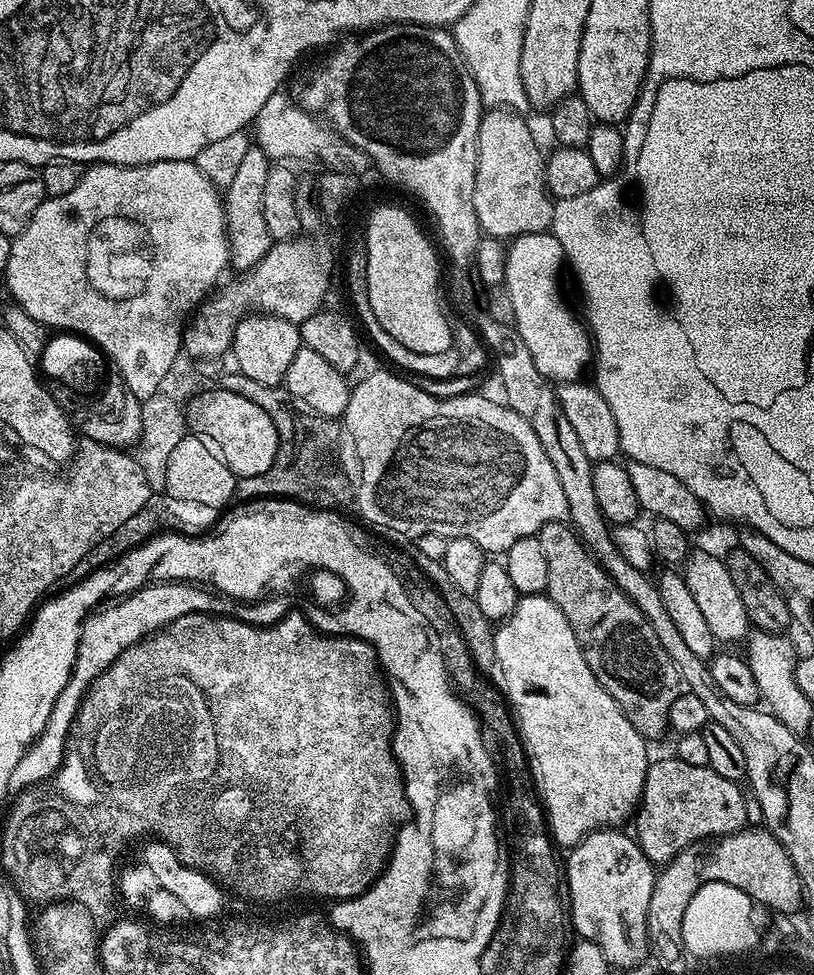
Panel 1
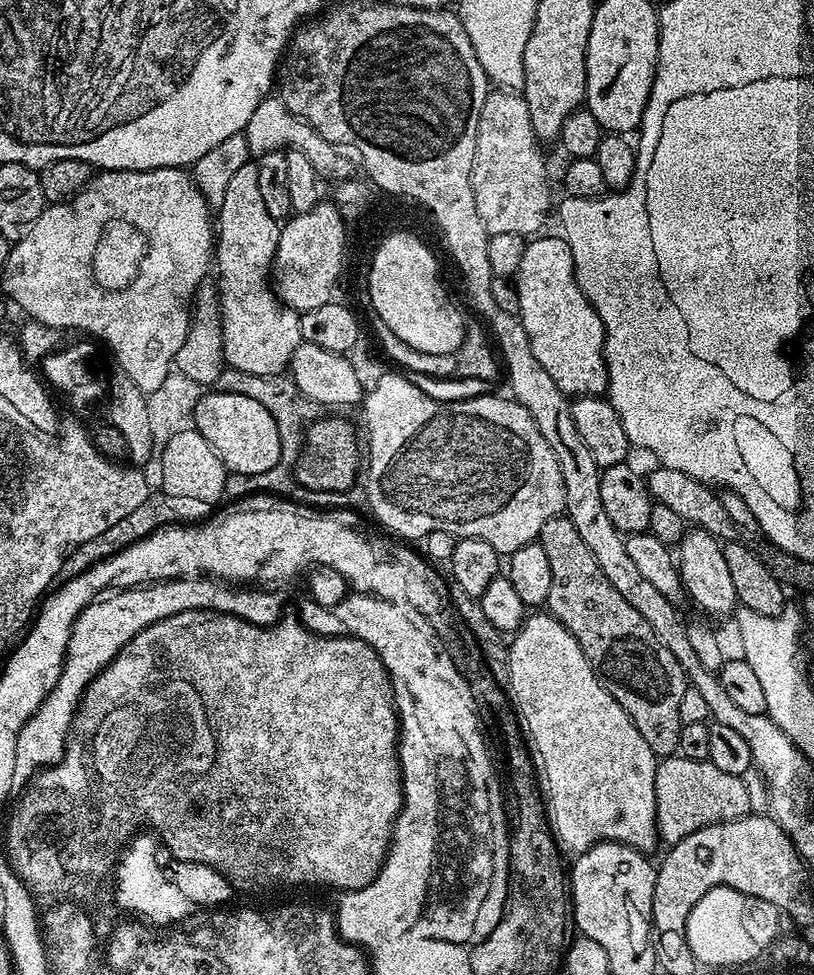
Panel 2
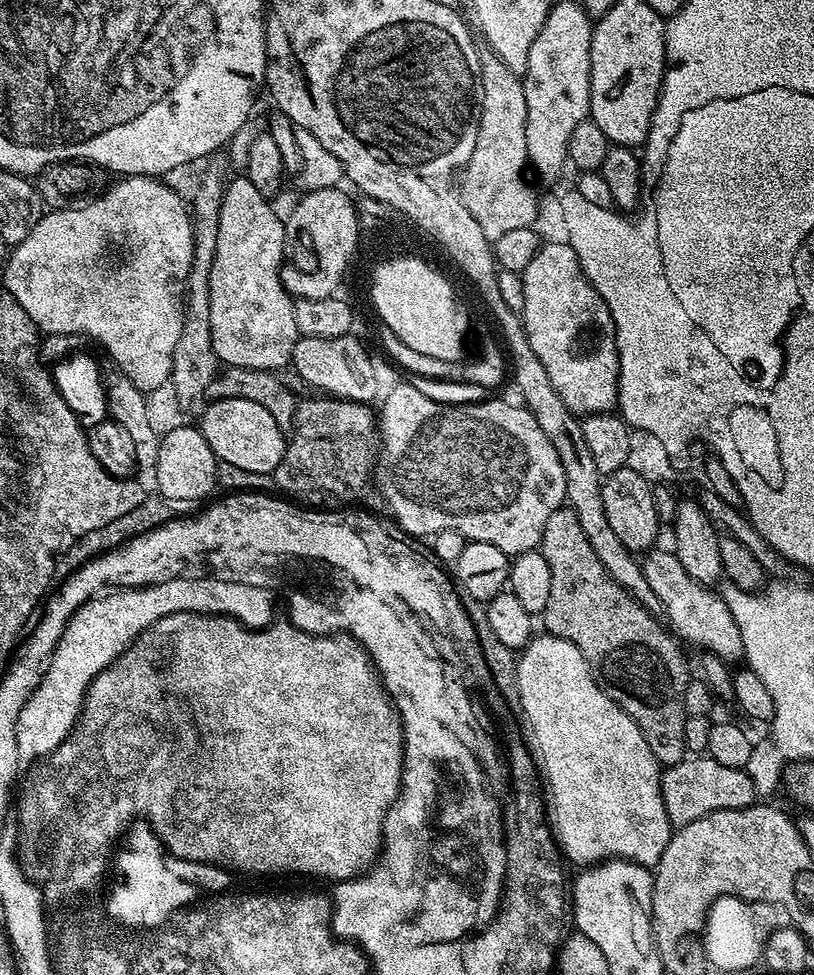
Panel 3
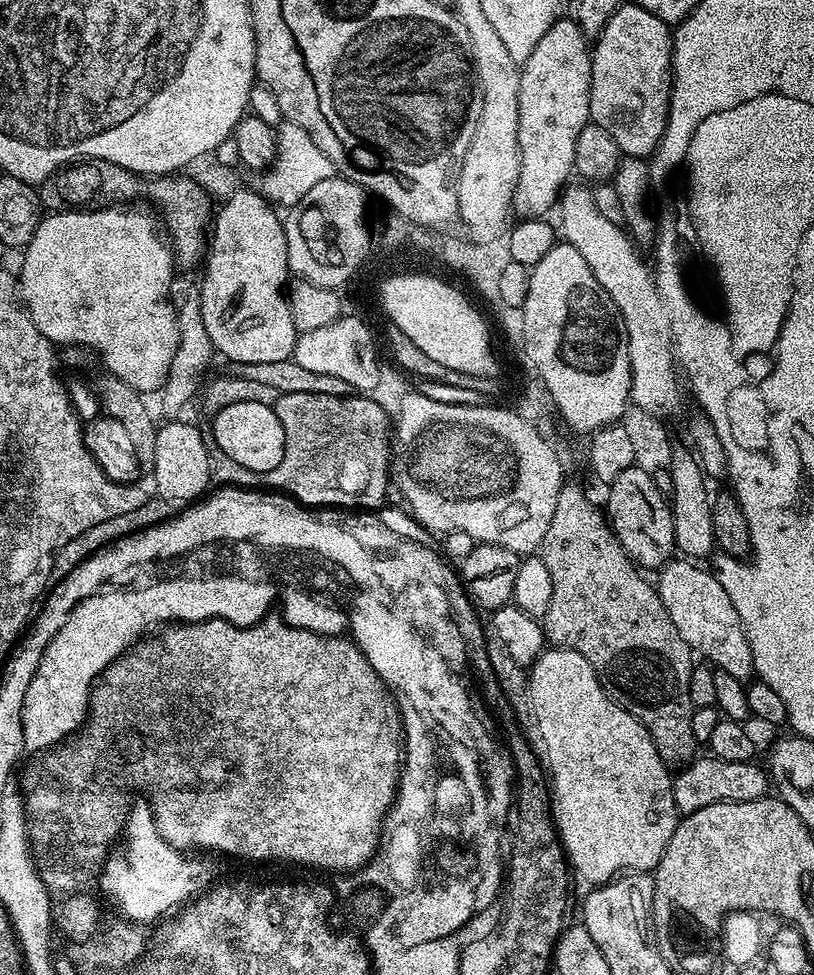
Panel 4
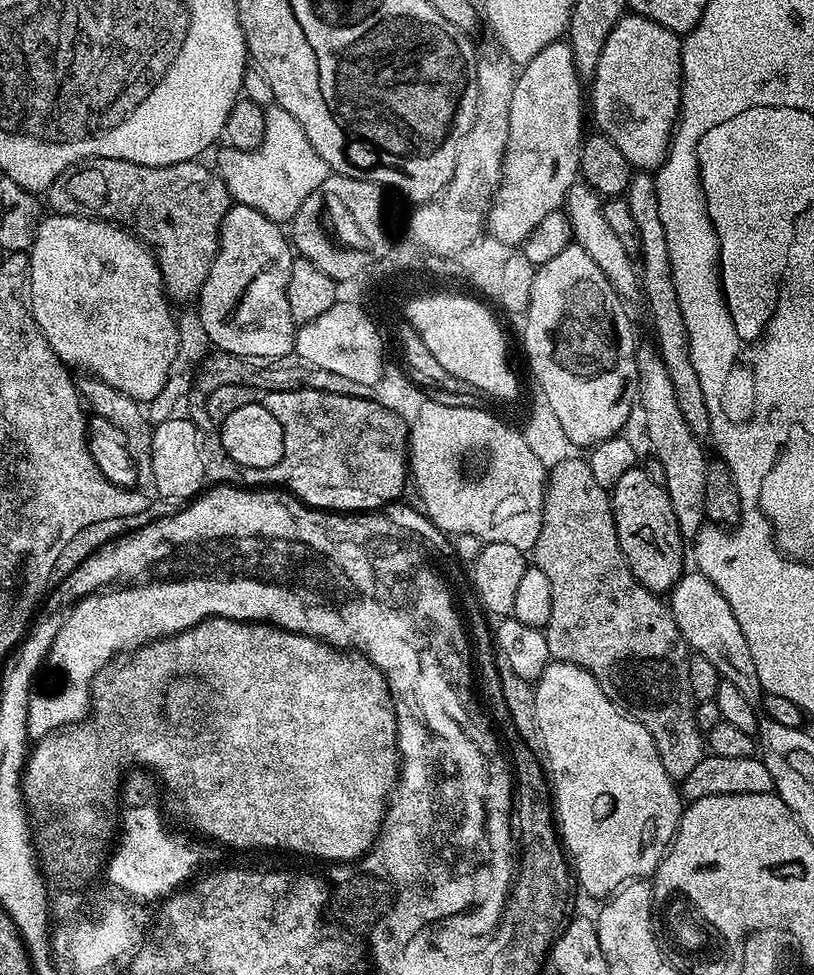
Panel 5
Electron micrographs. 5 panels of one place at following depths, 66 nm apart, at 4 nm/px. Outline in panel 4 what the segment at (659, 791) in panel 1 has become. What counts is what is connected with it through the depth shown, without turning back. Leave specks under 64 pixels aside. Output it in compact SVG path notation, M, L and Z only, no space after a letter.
M711 754L702 756L683 765L675 773L672 793L674 794L677 813L687 814L694 810L702 810L702 806L710 806L714 802L722 802L723 800L757 800L769 795L769 773L764 768L763 770L760 769L756 762L752 760L722 762Z

